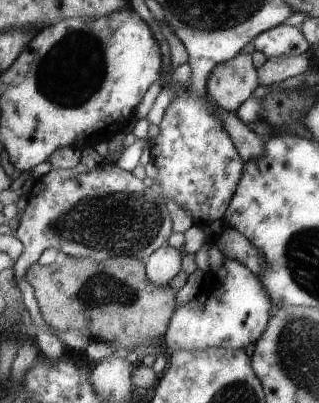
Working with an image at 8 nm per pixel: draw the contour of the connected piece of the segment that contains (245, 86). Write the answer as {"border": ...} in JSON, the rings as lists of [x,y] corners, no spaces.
{"border":[[[239,52],[229,61],[218,63],[210,75],[207,89],[219,107],[236,112],[258,85],[258,67],[253,62],[253,55]]]}

